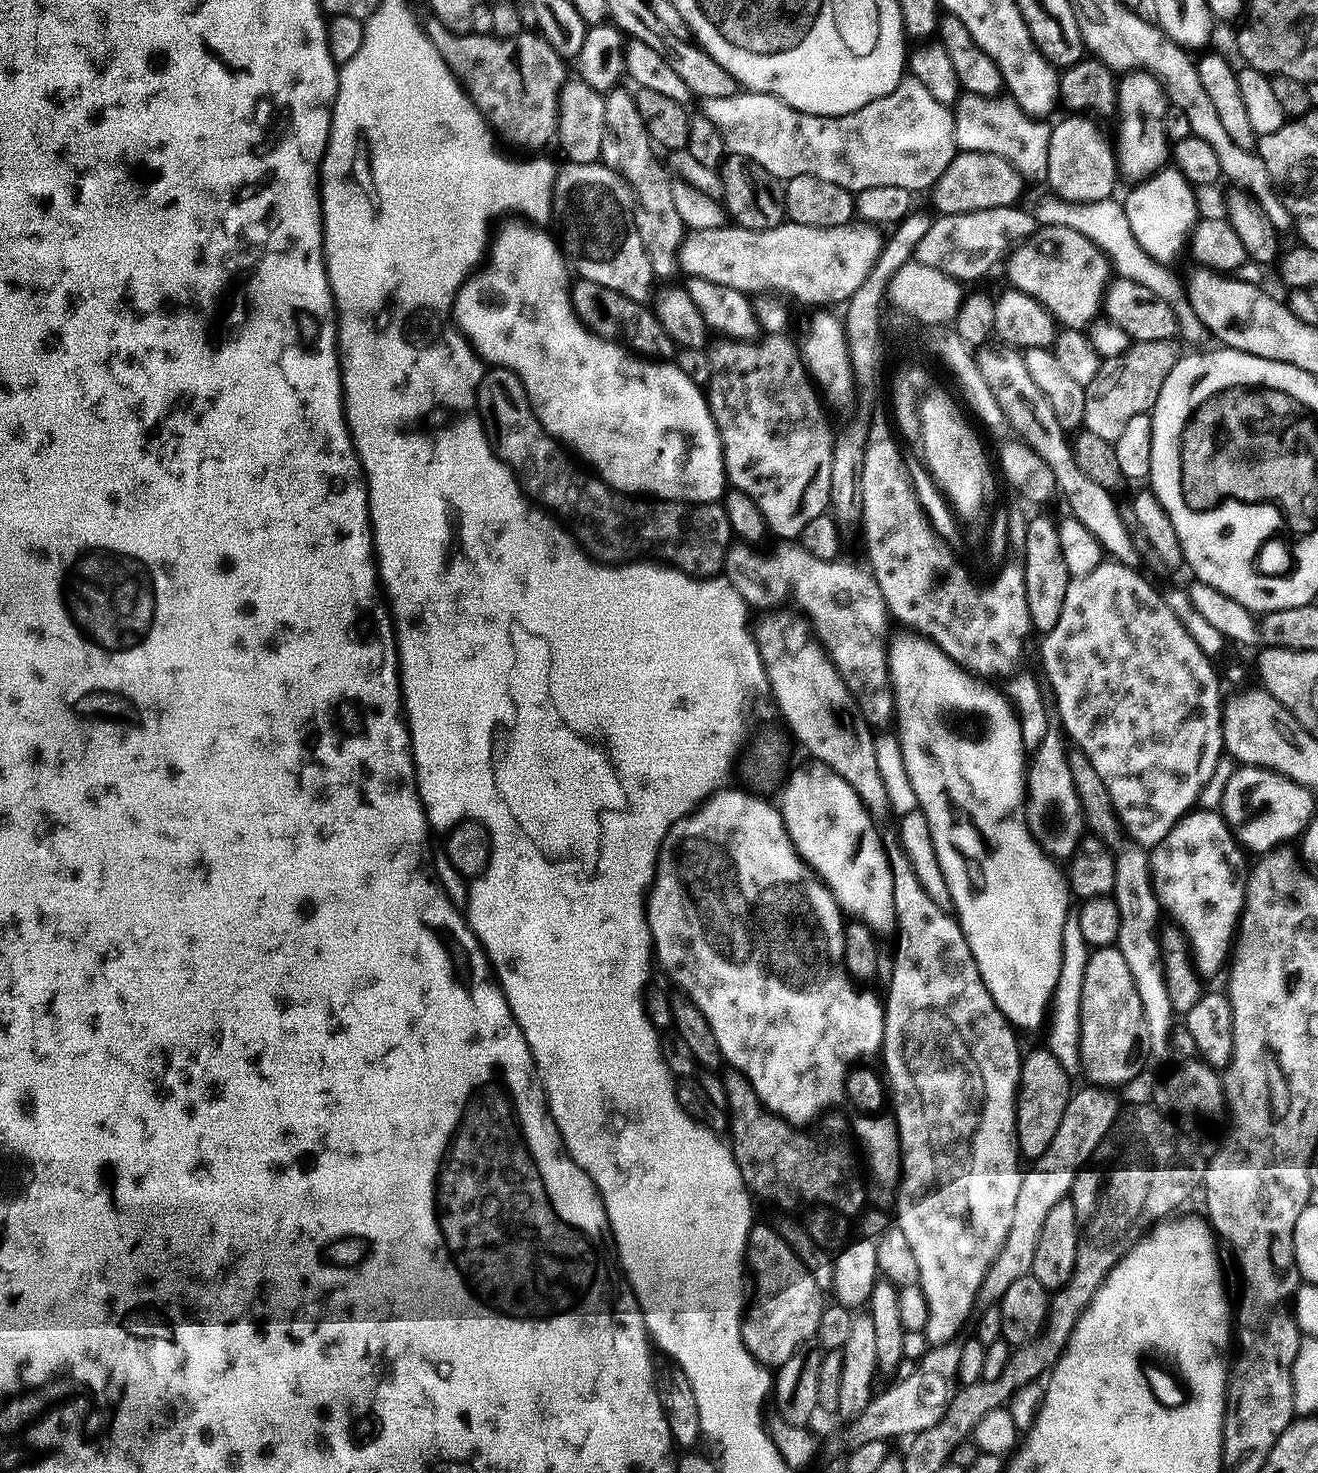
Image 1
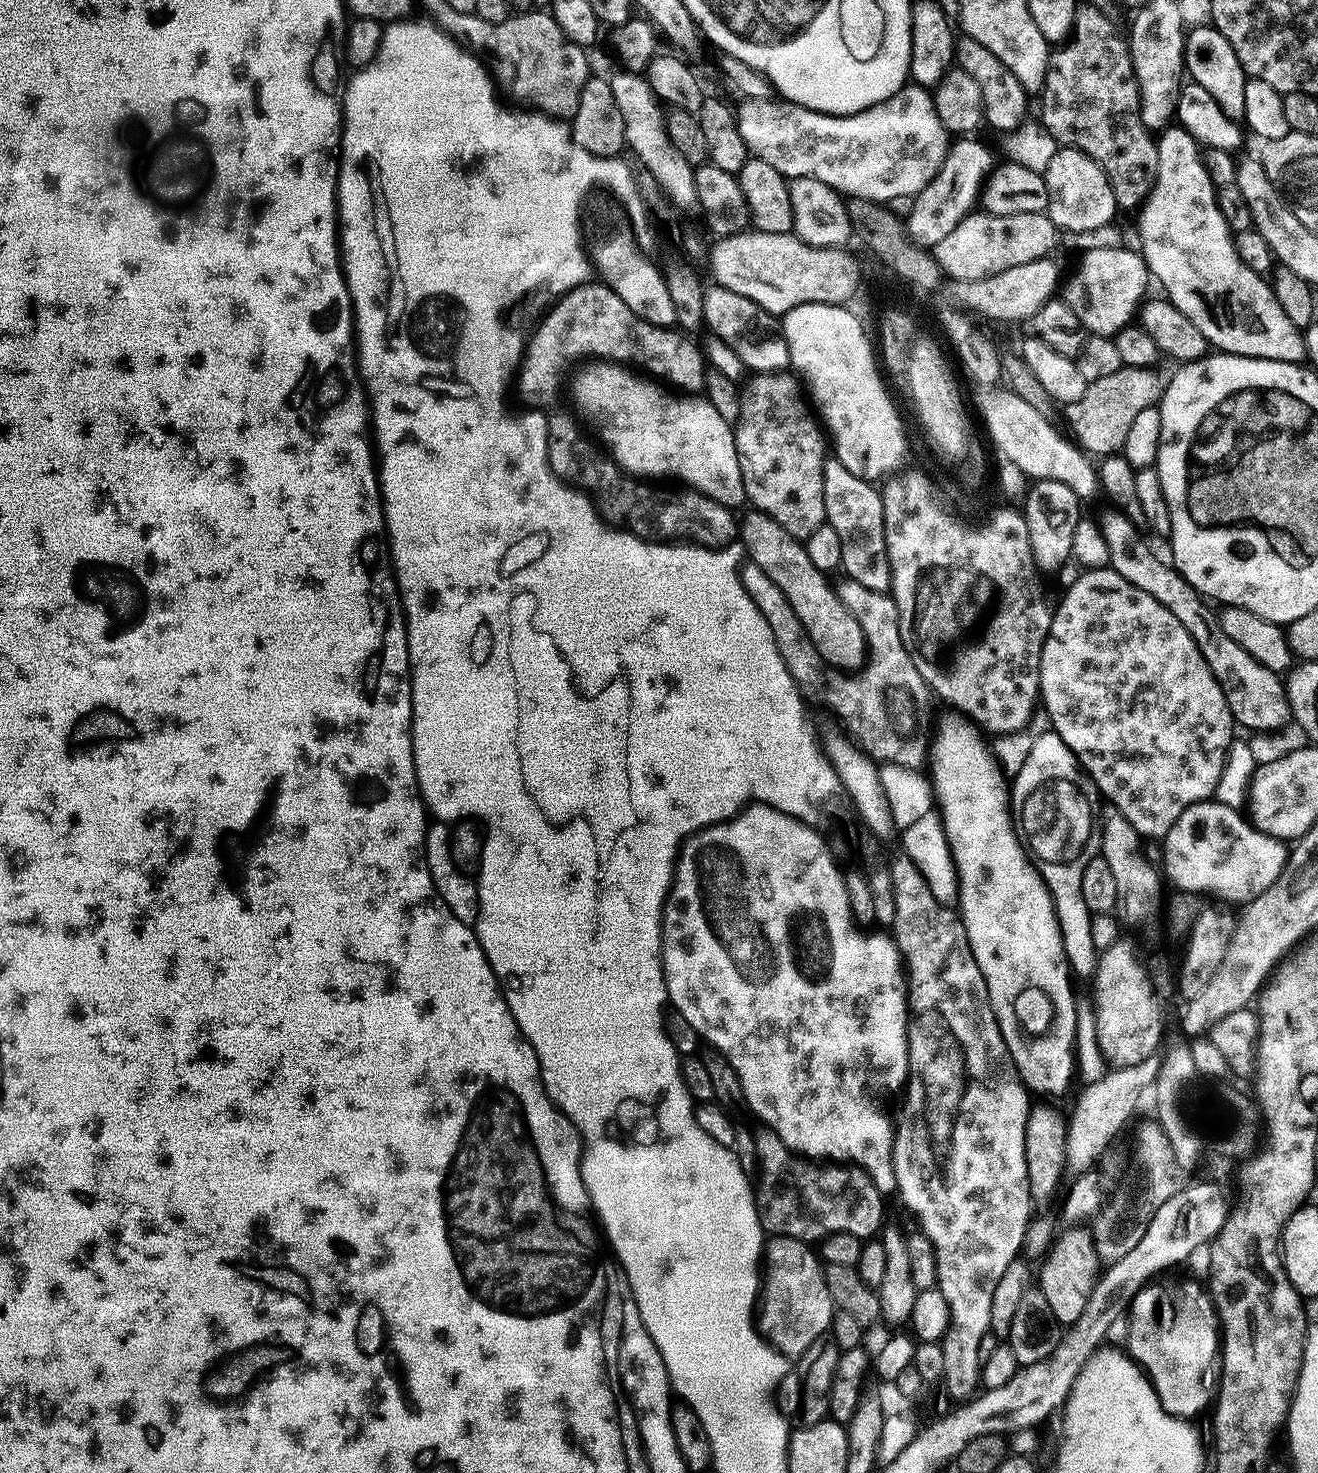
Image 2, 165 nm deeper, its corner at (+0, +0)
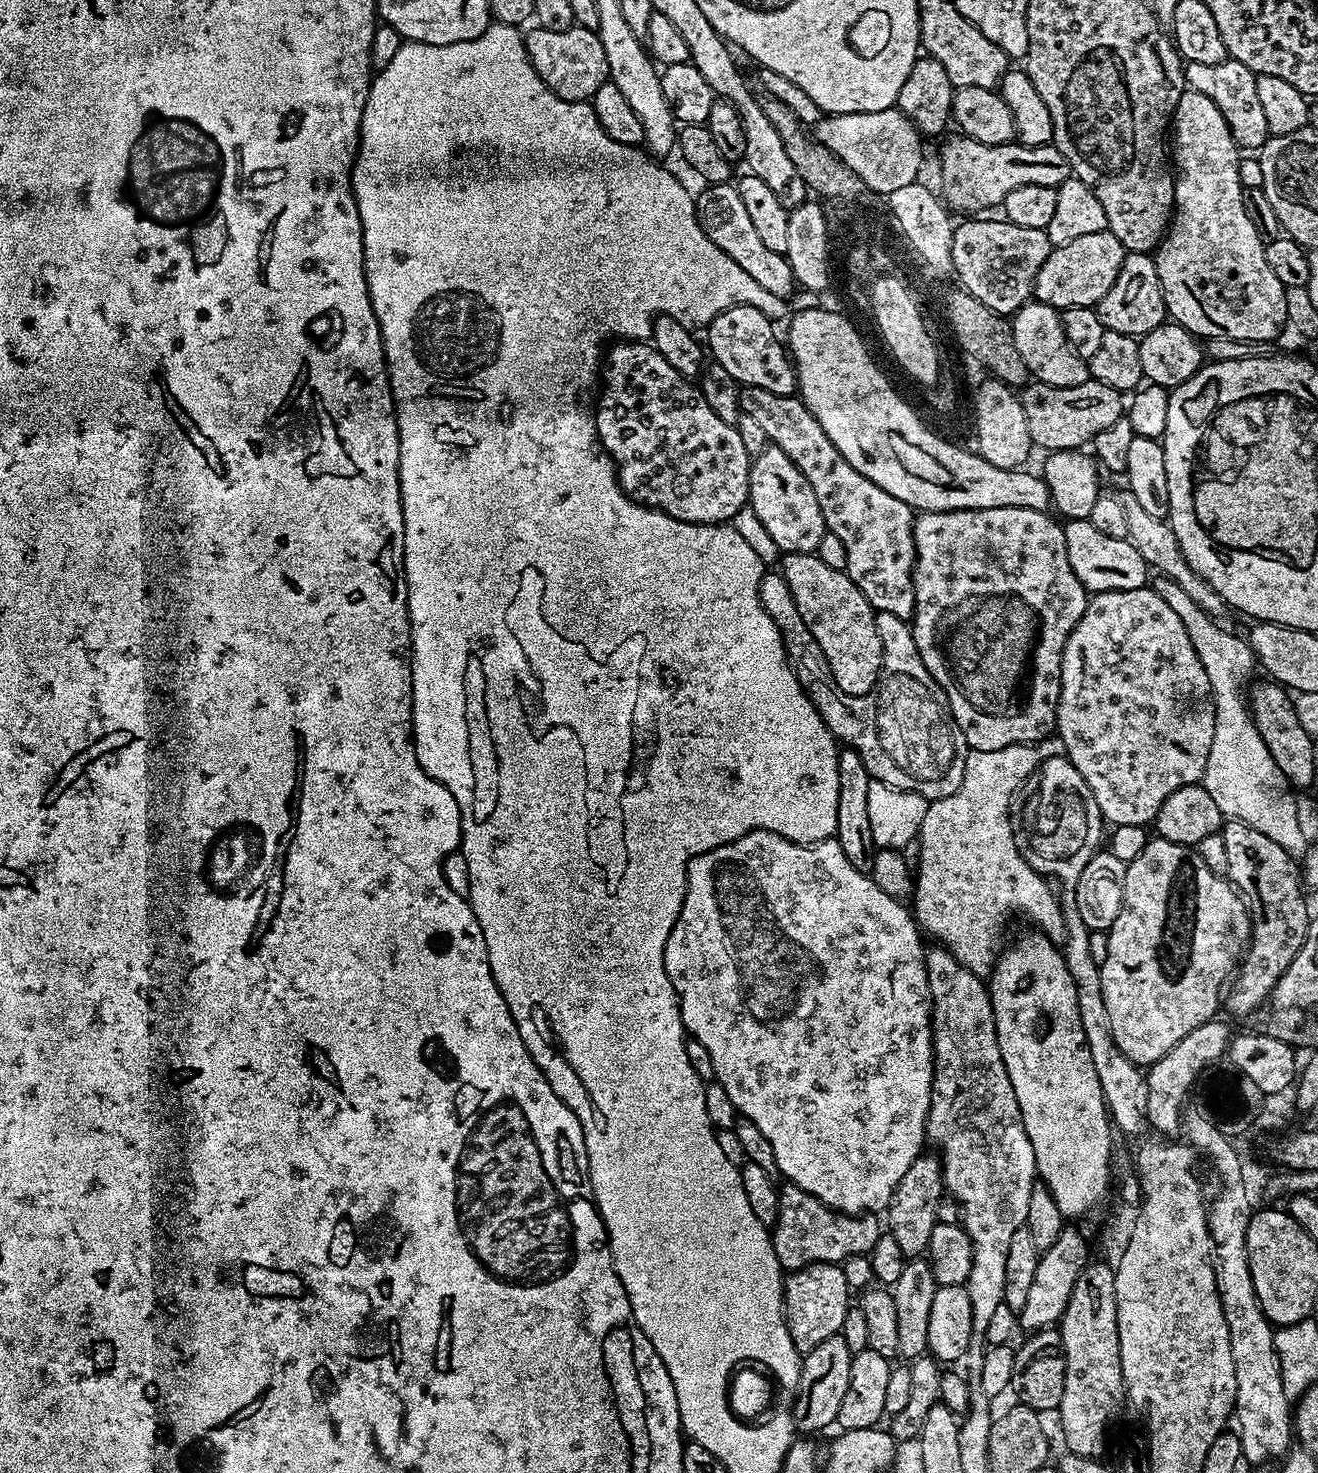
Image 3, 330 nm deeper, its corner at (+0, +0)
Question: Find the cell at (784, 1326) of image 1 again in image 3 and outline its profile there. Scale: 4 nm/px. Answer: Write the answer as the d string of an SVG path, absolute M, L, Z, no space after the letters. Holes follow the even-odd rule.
M807 1264L804 1268L789 1271L784 1281L784 1321L788 1323L790 1338L796 1351L803 1354L814 1350L818 1342L826 1342L826 1338L837 1335L842 1326L842 1318L846 1318L846 1310L850 1306L850 1289L846 1282L846 1274L842 1274L840 1264Z

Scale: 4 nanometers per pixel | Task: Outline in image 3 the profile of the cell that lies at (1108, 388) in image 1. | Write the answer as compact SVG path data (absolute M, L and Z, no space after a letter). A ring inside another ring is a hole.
M1091 378L1073 388L1029 382L1019 397L1033 445L1048 452L1061 452L1067 448L1080 450L1091 445L1096 434L1118 422L1126 412L1121 392Z

